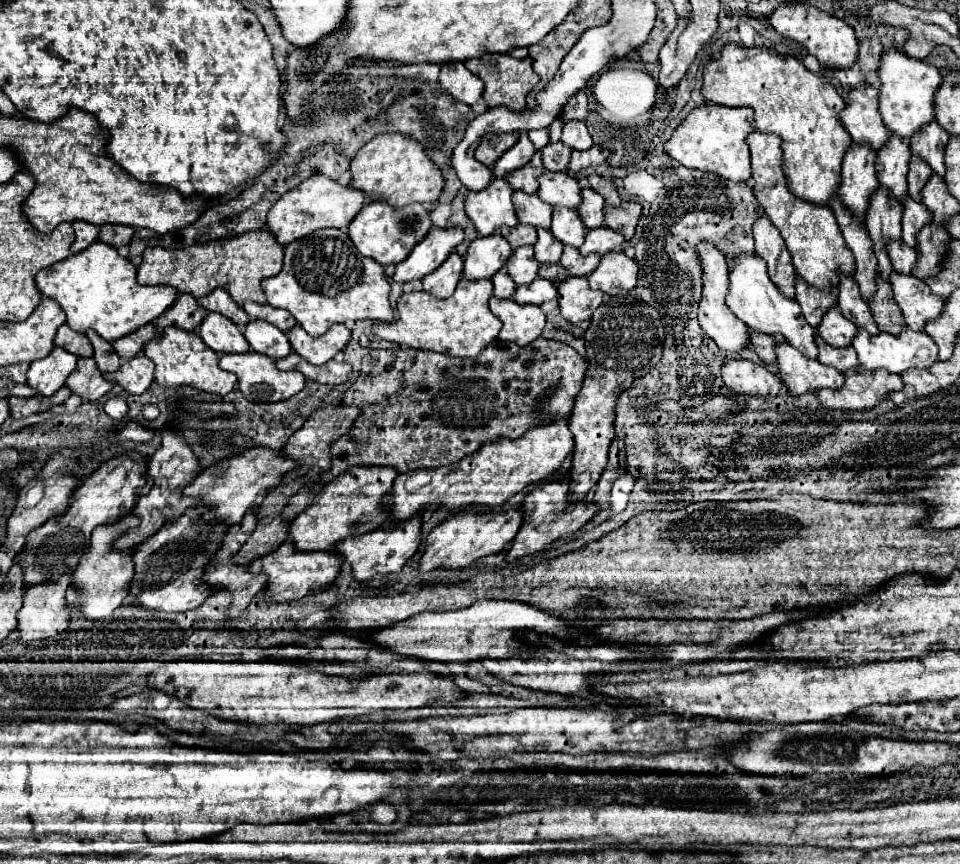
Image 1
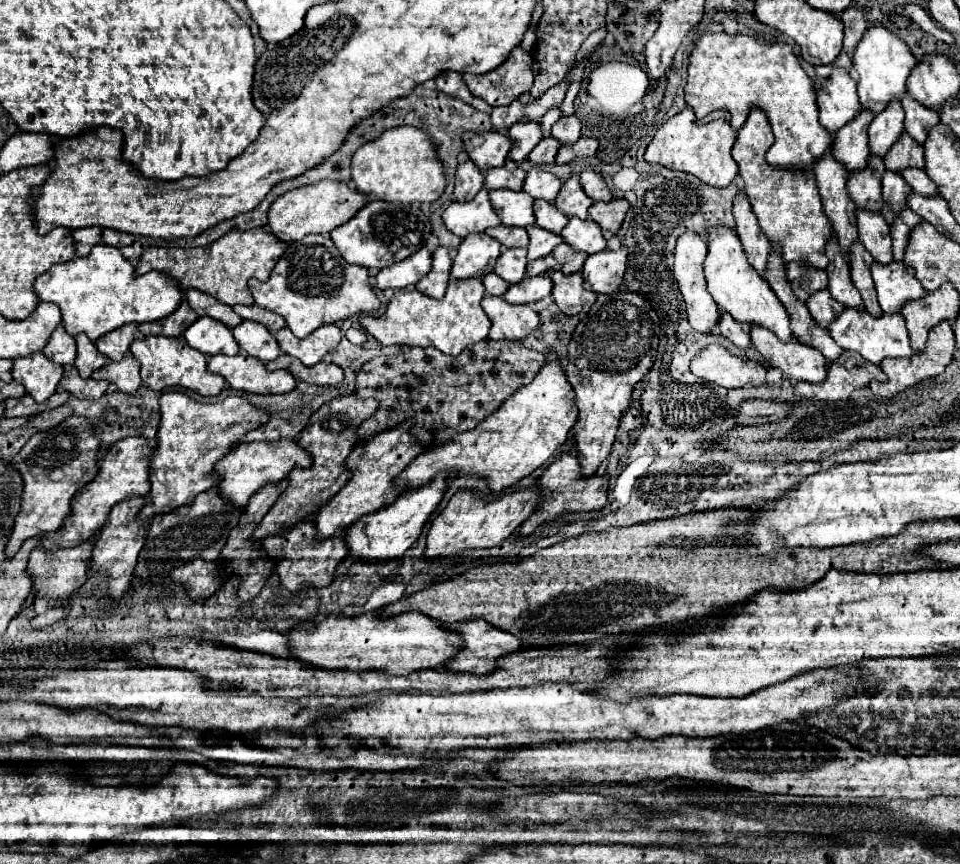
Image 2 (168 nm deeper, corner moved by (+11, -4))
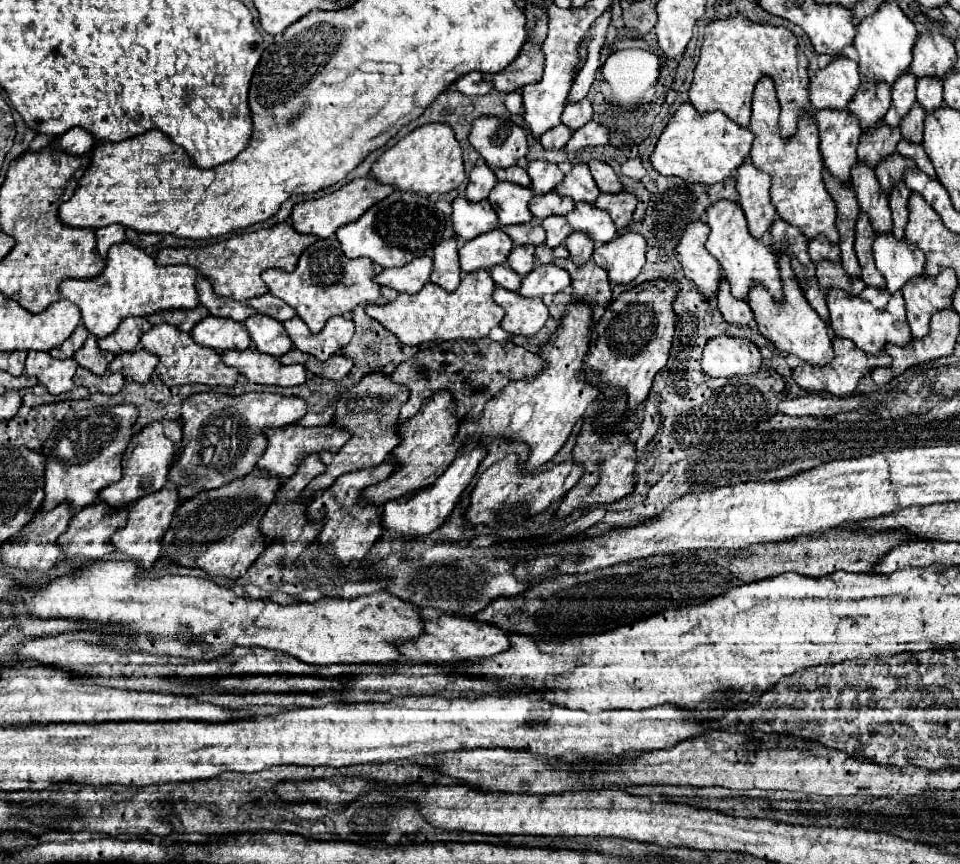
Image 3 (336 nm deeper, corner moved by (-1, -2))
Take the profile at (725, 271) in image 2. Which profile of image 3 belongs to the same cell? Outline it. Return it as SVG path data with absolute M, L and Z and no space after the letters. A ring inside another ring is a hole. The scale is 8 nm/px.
M719 201L719 203L711 205L711 209L707 209L707 217L709 217L709 227L711 227L711 233L707 239L707 251L723 267L723 275L731 285L733 297L747 301L749 291L755 285L763 285L765 289L769 289L771 297L777 303L783 303L783 283L781 283L781 277L777 271L775 255L771 253L767 243L755 241L749 235L747 221L745 221L741 207L737 203L731 203L731 201Z

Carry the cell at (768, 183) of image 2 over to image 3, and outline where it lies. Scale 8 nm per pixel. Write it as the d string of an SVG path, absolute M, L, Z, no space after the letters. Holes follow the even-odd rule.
M761 77L753 93L753 115L749 127L755 135L751 161L771 177L771 205L777 209L779 217L793 227L799 227L809 241L825 235L831 245L837 245L839 233L835 229L835 205L823 185L823 159L819 153L815 121L803 117L799 121L797 133L791 139L783 139L779 135L779 103L773 81L769 77Z

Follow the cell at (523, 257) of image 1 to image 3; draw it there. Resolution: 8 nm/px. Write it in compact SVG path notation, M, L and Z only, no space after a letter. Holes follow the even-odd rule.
M515 245L513 251L509 253L507 257L507 265L519 273L519 277L525 277L527 273L533 271L535 263L533 263L533 253L535 253L535 247L531 245Z

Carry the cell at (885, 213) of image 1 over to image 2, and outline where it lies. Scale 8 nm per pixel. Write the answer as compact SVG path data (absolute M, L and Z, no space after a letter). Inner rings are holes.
M869 155L867 165L861 171L853 171L849 175L847 189L859 209L877 211L883 207L883 197L881 197L881 175L883 173L885 173L883 159L877 155Z

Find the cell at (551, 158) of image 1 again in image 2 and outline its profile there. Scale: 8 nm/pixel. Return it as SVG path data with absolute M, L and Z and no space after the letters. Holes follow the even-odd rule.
M543 137L537 145L535 145L535 149L529 153L529 159L533 161L533 163L537 163L537 165L551 165L551 163L555 163L555 155L557 155L557 151L559 151L559 141L557 139L553 139L553 137Z

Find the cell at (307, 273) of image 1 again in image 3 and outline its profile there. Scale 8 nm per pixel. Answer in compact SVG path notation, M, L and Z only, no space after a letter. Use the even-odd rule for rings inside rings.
M337 237L317 239L299 257L299 265L293 273L283 273L281 269L263 271L261 279L269 287L269 293L291 305L297 315L307 323L311 333L319 333L323 325L335 317L351 313L361 303L377 303L381 299L379 285L373 281L375 269L371 259L349 259L339 247Z

